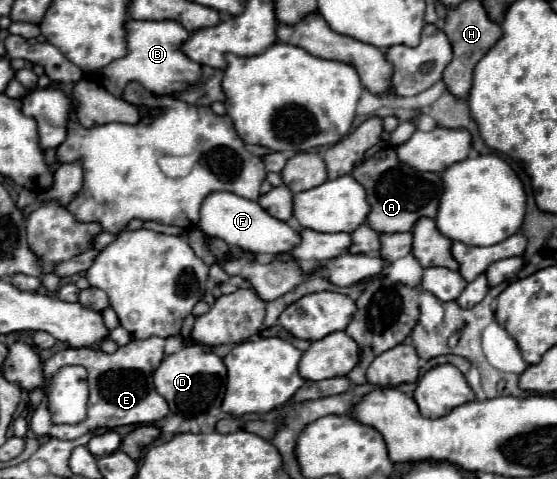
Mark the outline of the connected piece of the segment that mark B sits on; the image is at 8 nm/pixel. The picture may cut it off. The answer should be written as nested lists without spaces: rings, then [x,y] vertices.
[[[127,20],[125,22],[125,44],[127,44],[127,56],[113,60],[105,68],[97,70],[93,76],[109,94],[121,98],[123,88],[129,82],[139,82],[149,92],[157,94],[173,94],[179,88],[183,90],[187,84],[193,84],[201,76],[201,66],[189,60],[179,46],[189,38],[189,32],[181,28],[175,20],[161,20],[161,22],[149,22],[149,20]]]

